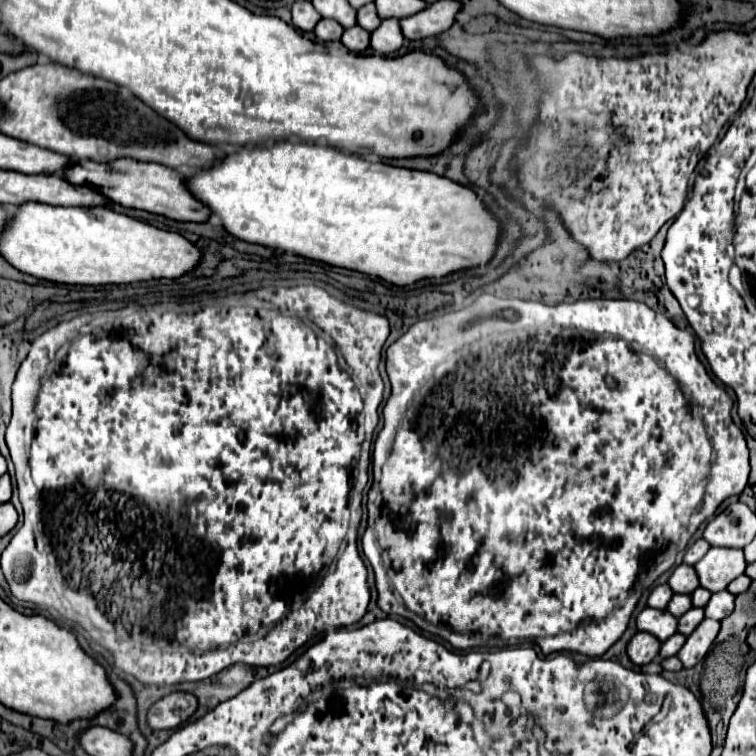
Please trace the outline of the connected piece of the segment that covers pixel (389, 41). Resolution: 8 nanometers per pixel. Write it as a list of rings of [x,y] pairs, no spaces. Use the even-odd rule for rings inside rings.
[[[383,19],[381,25],[371,33],[371,49],[381,55],[391,55],[403,45],[403,33],[397,19]]]

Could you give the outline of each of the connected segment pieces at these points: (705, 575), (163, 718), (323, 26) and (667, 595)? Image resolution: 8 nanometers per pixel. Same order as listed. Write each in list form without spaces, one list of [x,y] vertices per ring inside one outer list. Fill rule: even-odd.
[[[711,547],[705,557],[695,565],[701,587],[711,593],[727,589],[727,585],[745,571],[745,557],[741,549]]]
[[[171,693],[147,711],[147,725],[151,729],[175,729],[185,723],[197,709],[197,699],[191,693]]]
[[[321,19],[315,29],[315,37],[319,41],[337,41],[345,29],[333,19]]]
[[[657,585],[657,587],[651,591],[651,595],[649,595],[649,599],[647,599],[647,605],[653,607],[653,609],[665,609],[671,597],[673,597],[673,591],[671,591],[669,585]]]

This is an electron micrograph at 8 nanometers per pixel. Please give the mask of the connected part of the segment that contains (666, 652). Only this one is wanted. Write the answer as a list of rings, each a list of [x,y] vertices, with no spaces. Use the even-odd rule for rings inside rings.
[[[675,633],[673,637],[669,637],[665,643],[661,643],[661,651],[659,651],[659,657],[661,659],[667,659],[667,657],[673,657],[673,655],[677,655],[677,651],[683,647],[683,643],[685,643],[685,635],[681,635],[681,633]]]

